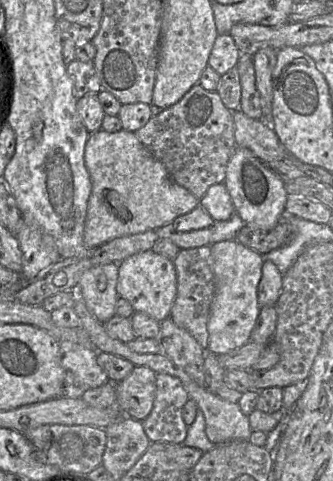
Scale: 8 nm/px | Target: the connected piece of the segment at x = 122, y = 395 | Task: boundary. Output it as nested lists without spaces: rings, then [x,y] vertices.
[[[135,366],[132,372],[116,384],[116,406],[124,415],[143,421],[152,411],[156,392],[156,373],[144,366]]]

